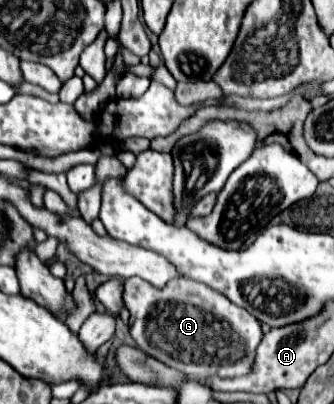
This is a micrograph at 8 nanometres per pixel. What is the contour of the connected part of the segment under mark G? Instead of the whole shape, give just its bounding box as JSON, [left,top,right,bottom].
[124,277,262,379]

